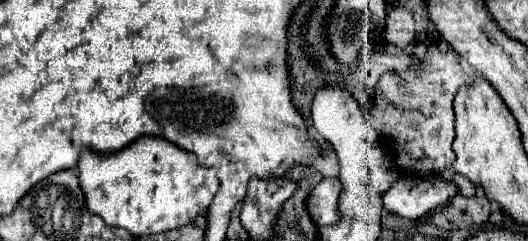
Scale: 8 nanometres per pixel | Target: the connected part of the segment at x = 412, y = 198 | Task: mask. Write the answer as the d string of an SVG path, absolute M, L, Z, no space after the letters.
M400 178L386 194L382 194L382 206L390 214L420 220L432 208L446 204L456 192L456 184L444 178Z

